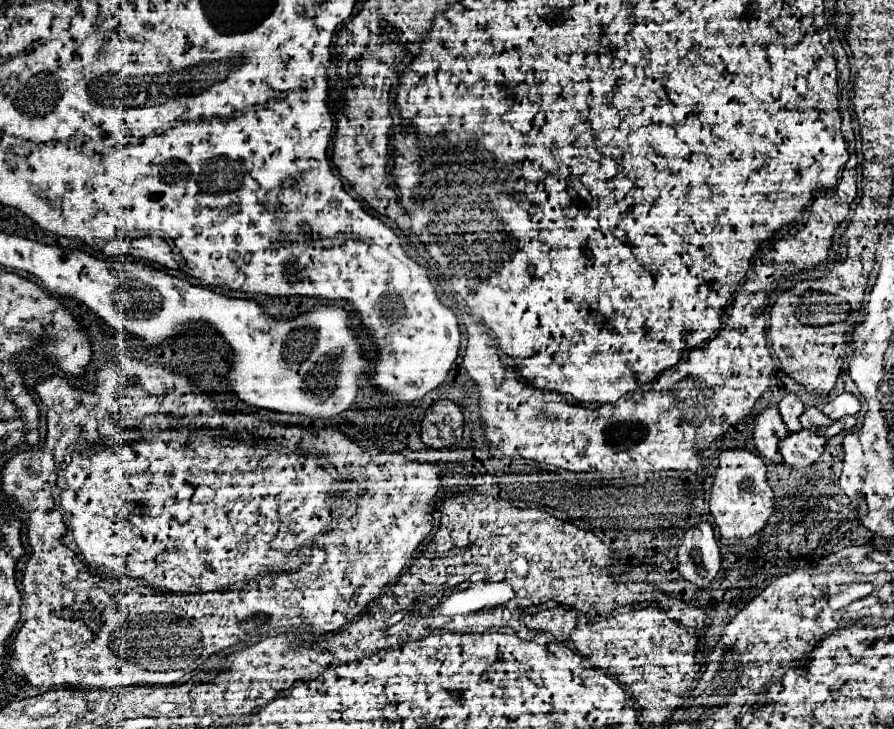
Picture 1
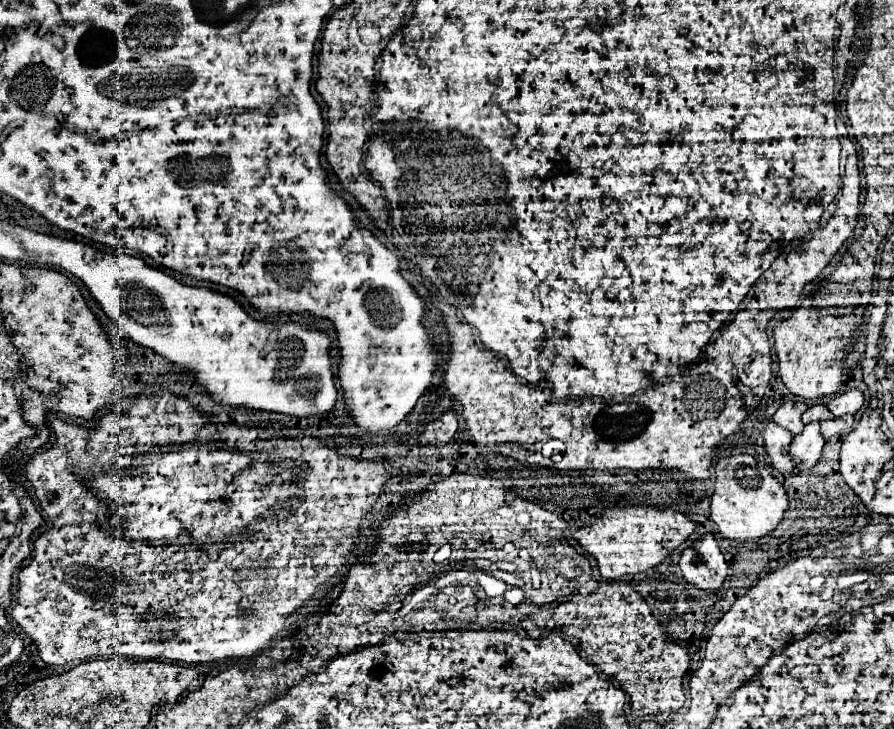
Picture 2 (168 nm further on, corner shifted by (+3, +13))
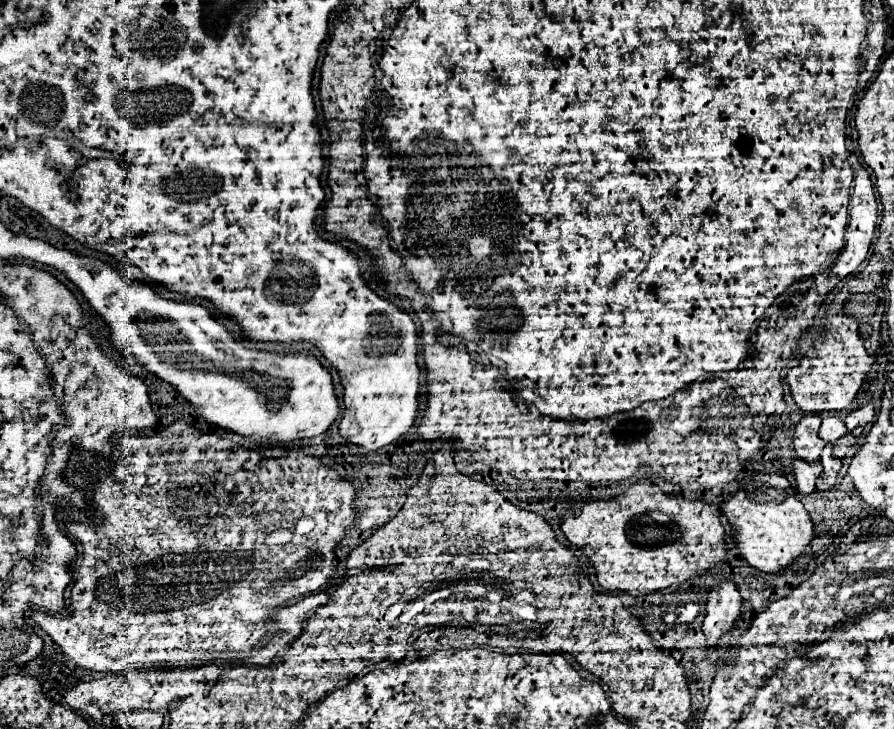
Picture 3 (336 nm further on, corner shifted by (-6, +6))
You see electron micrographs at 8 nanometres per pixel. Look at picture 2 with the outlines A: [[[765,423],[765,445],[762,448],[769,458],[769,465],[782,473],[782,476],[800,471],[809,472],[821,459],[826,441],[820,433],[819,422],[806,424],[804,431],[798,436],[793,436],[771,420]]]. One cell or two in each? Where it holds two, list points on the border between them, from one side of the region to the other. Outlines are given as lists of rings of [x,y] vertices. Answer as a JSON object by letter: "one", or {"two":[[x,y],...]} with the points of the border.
{"A":{"two":[[793,436],[789,445],[789,454],[796,471]]}}

